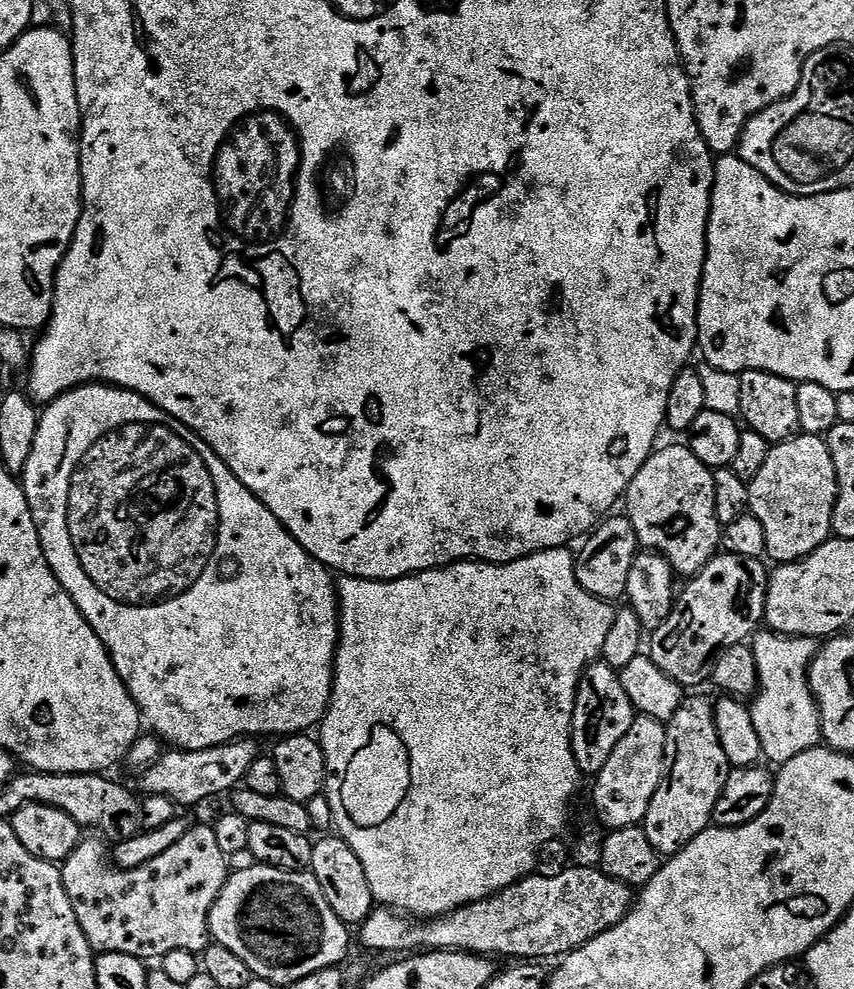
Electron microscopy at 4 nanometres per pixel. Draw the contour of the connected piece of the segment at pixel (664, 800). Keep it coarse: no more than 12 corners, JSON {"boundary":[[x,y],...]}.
{"boundary":[[713,701],[667,721],[644,833],[667,858],[712,824],[730,765]]}

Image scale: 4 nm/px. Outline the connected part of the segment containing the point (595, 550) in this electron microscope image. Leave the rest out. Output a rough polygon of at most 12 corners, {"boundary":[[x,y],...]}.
{"boundary":[[627,515],[601,520],[575,553],[578,586],[616,602],[638,555]]}

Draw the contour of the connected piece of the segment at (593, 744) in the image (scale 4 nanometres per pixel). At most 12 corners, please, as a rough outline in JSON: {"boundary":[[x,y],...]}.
{"boundary":[[619,673],[580,675],[572,753],[581,773],[606,766],[638,711]]}

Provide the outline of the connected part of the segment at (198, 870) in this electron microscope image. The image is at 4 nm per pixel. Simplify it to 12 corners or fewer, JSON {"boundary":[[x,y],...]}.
{"boundary":[[208,824],[113,866],[88,838],[60,868],[93,953],[203,953],[230,875]]}

